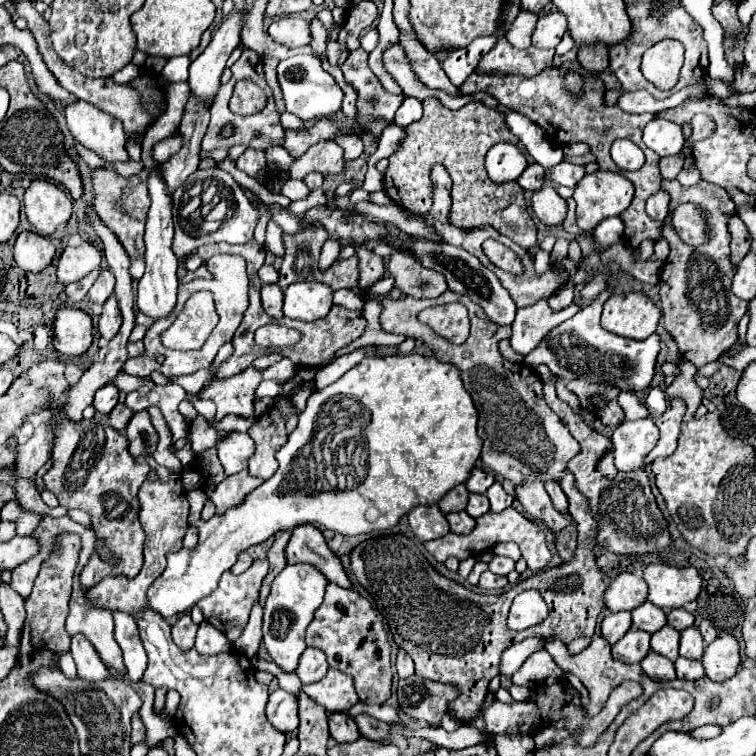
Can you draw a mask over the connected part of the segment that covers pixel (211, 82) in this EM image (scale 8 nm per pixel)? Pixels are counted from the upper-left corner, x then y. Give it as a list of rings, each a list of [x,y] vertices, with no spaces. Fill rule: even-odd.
[[[233,10],[229,16],[225,16],[221,28],[213,34],[213,40],[209,42],[205,52],[189,66],[189,88],[193,96],[207,108],[213,104],[213,96],[217,96],[219,92],[221,74],[225,70],[229,54],[241,42],[241,26],[241,14]]]

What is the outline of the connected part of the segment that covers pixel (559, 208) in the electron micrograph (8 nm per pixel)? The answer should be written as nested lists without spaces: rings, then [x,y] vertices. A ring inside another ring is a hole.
[[[543,186],[541,190],[537,190],[533,194],[531,208],[533,208],[535,216],[543,224],[547,224],[547,226],[557,226],[567,216],[567,204],[565,204],[565,200],[551,186]]]

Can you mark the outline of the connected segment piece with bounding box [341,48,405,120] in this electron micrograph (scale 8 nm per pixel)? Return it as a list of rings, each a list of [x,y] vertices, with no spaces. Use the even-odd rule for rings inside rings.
[[[363,48],[353,50],[349,54],[349,58],[341,66],[343,76],[359,92],[357,108],[359,108],[359,116],[363,120],[367,120],[367,118],[391,120],[395,116],[395,110],[401,106],[405,96],[389,94],[381,86],[377,76],[367,66],[367,56],[369,54]]]

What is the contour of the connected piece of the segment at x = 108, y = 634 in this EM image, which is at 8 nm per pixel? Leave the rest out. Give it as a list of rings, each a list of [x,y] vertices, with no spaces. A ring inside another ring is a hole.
[[[75,570],[69,600],[67,632],[71,637],[75,634],[83,634],[93,644],[93,648],[97,650],[103,664],[113,668],[119,676],[123,676],[127,680],[127,670],[123,668],[123,658],[121,658],[123,654],[121,654],[119,644],[115,644],[113,616],[107,610],[91,608],[91,604],[85,600],[83,590],[79,588],[77,574],[79,572]]]

